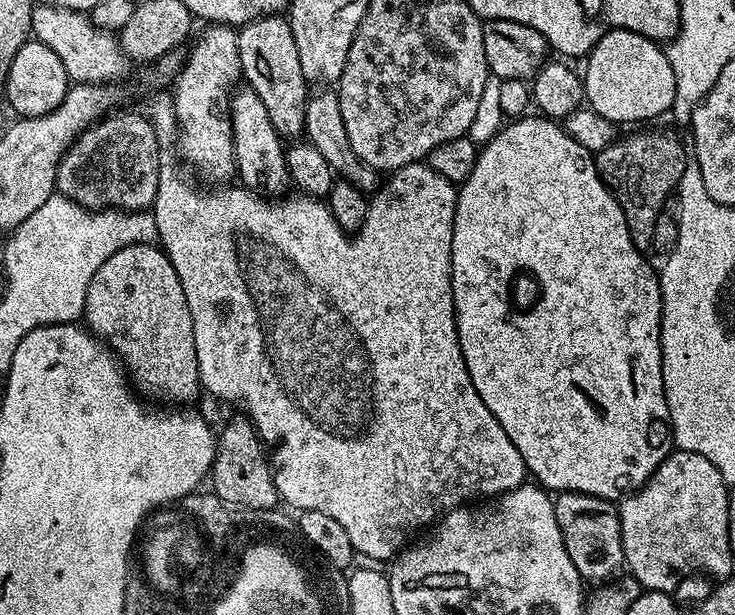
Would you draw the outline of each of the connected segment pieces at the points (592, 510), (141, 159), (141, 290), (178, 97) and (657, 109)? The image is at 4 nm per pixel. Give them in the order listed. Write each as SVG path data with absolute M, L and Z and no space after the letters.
M581 492L559 493L554 503L558 530L562 530L562 542L566 542L566 554L570 554L570 562L574 562L581 581L611 581L619 573L616 571L625 567L617 505L613 501L587 496Z
M113 111L102 120L91 124L80 137L66 150L60 159L56 175L56 192L70 198L83 208L103 210L148 210L151 209L154 198L158 194L158 174L160 173L161 146L156 137L154 126L147 115L136 112Z
M155 243L131 244L118 250L118 254L110 254L86 290L82 320L97 340L103 340L115 352L141 397L168 406L188 406L196 395L201 395L198 354L194 350L194 318L190 318L190 306L186 306L186 293L182 291L182 282L178 282L178 270L174 270L163 247Z
M208 24L205 27L205 32L201 34L200 37L197 35L195 37L196 45L192 48L192 53L189 54L188 60L183 61L182 67L175 77L174 83L176 83L176 92L171 95L172 105L176 111L176 130L178 133L178 149L180 148L179 159L183 161L185 165L192 164L191 171L195 173L201 181L204 182L228 182L236 176L236 155L234 154L234 138L232 137L232 114L230 111L230 101L232 98L233 92L236 91L238 85L242 80L242 73L240 70L240 59L238 58L238 38L236 37L237 29L235 27L229 26L227 24Z
M614 28L606 33L589 52L586 61L586 70L583 69L582 79L584 81L585 103L618 126L653 121L668 111L672 104L677 103L677 86L674 81L673 66L670 65L667 51L655 40L650 40L640 32L628 31L625 28Z

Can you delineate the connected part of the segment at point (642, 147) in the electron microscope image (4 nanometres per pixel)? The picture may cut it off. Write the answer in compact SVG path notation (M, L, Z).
M654 126L645 127L645 132L621 135L594 156L598 174L604 179L604 184L612 192L618 206L622 206L630 238L634 246L641 250L652 248L654 222L658 222L661 212L665 211L667 204L664 203L667 202L668 196L670 200L675 193L676 185L690 162L685 141L683 144L674 133L650 127Z

